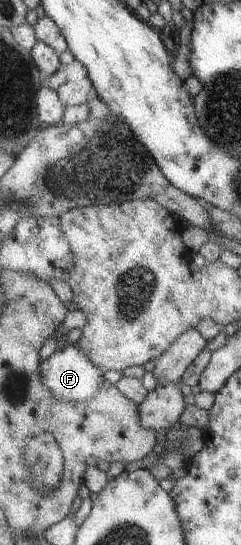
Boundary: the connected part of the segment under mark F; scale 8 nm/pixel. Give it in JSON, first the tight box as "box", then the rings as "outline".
{"box":[41,346,104,402],"outline":[[[78,346],[61,347],[41,364],[42,384],[58,400],[80,402],[94,396],[102,382],[104,372],[95,366]]]}

